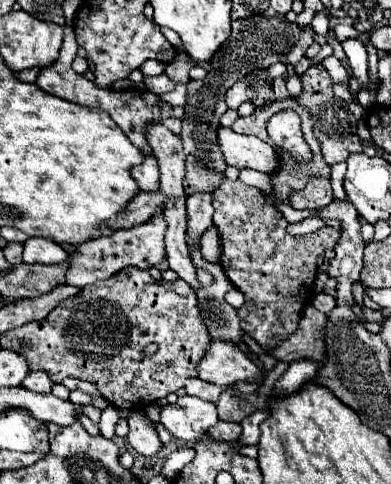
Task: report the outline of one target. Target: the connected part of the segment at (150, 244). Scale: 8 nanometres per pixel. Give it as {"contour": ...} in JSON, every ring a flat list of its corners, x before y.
{"contour":[[156,213,152,219,148,219,142,225,114,231,110,237,98,237,98,239,80,243,76,253,72,255,72,265,70,265,70,271,66,273,66,283,76,285,76,287,86,287,86,285,98,283,106,277,112,277,126,267,150,269,150,267,160,265,162,259,166,257,164,231,166,231,164,215]]}

